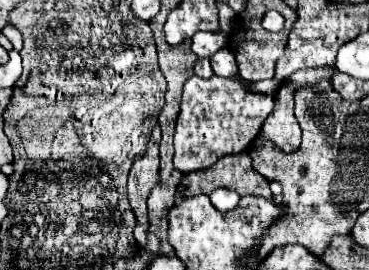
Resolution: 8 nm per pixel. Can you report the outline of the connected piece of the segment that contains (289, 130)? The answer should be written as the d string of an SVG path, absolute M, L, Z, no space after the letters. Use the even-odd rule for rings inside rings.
M321 67L321 69L301 69L293 73L289 79L285 79L275 93L275 109L265 119L259 137L253 141L253 147L259 147L267 141L281 147L283 151L291 153L299 149L301 145L301 127L293 115L293 93L301 87L315 85L323 79L331 79L335 75L333 67Z

